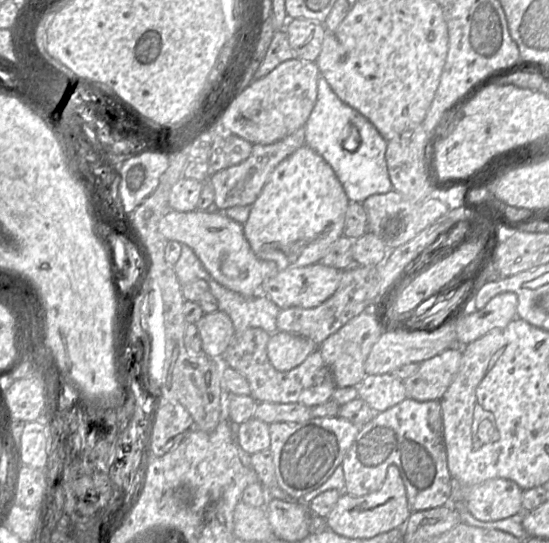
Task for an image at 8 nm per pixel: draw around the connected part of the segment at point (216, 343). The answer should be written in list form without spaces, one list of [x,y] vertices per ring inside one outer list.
[[[222,311],[204,314],[195,324],[202,340],[202,352],[211,359],[220,359],[235,329],[230,317]]]

